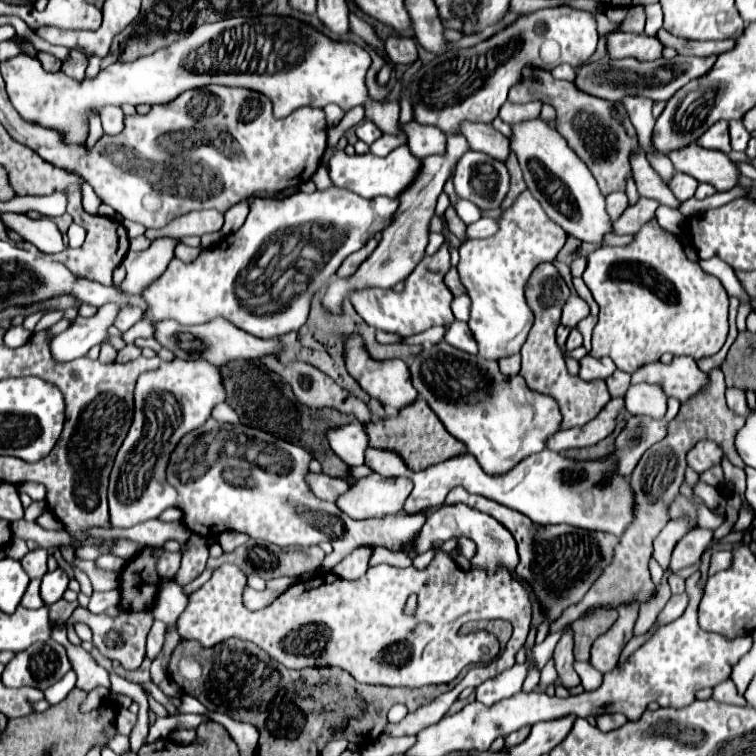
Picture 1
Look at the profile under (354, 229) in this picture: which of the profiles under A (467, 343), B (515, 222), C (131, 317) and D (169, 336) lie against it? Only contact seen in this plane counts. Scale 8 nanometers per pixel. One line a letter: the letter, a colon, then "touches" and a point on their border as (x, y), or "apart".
A: apart
B: apart
C: touches (134, 324)
D: touches (212, 320)

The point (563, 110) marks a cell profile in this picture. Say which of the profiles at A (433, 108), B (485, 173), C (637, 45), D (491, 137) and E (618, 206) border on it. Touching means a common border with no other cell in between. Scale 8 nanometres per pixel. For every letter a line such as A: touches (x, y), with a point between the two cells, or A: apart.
A: touches (520, 73)
B: apart
C: apart
D: apart
E: touches (615, 191)

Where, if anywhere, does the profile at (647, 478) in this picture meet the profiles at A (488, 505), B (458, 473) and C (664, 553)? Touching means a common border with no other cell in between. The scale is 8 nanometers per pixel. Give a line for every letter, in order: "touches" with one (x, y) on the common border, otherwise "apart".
A: touches (591, 587)
B: touches (636, 507)
C: touches (655, 537)

